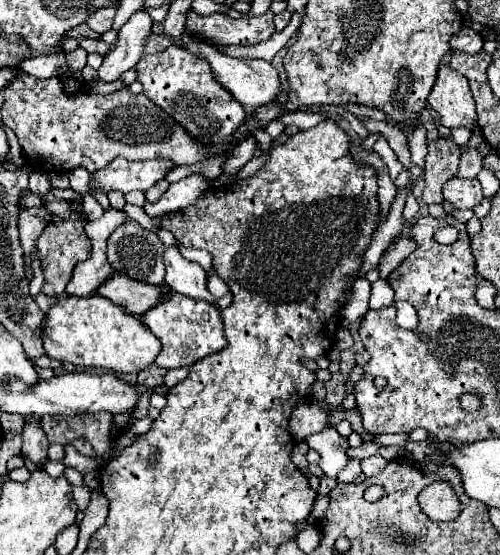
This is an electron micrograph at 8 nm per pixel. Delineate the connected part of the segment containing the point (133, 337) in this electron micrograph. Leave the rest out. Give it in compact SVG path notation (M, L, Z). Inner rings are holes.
M63 293L45 315L45 355L77 367L99 367L113 373L139 373L149 367L161 351L159 339L123 307L93 293L87 297Z

